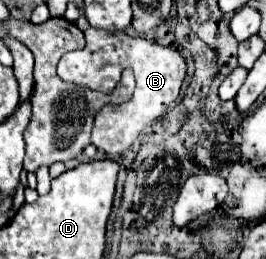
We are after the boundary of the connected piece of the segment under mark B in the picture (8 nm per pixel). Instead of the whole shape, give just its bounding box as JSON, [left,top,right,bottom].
[85,28,187,156]

